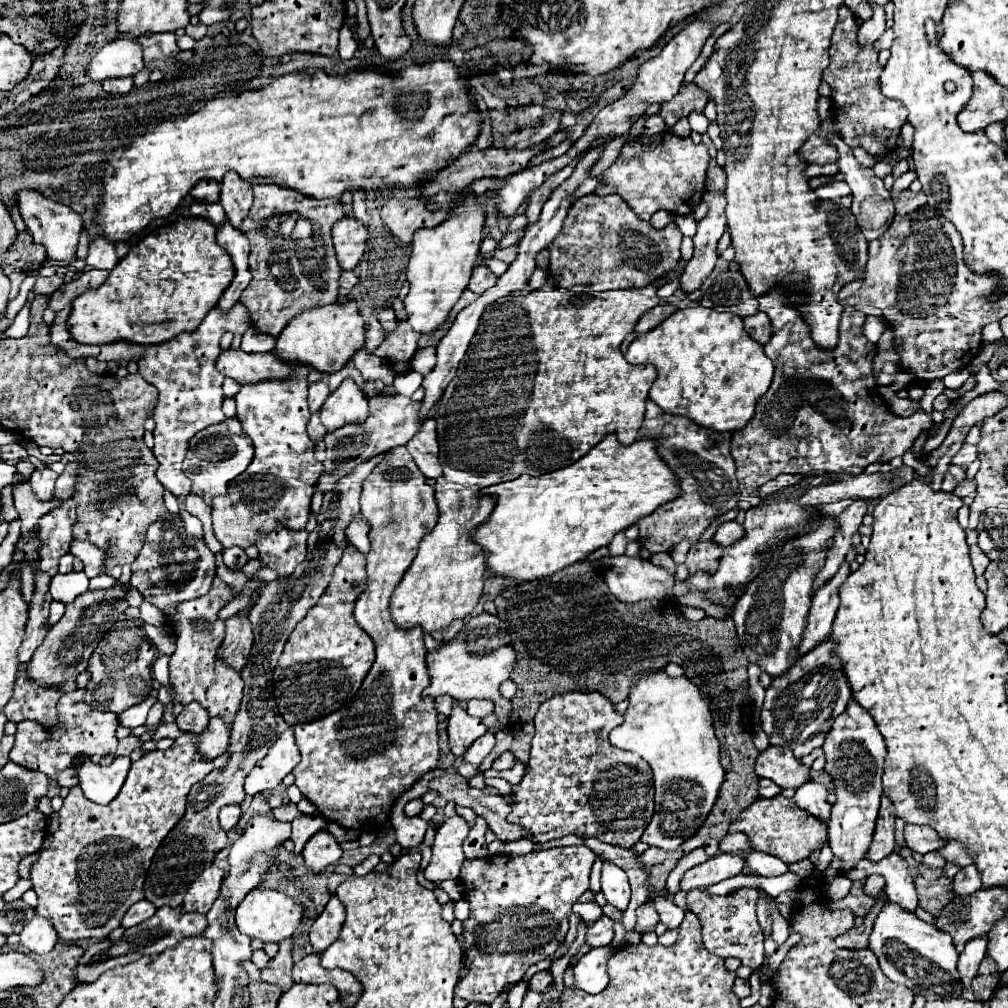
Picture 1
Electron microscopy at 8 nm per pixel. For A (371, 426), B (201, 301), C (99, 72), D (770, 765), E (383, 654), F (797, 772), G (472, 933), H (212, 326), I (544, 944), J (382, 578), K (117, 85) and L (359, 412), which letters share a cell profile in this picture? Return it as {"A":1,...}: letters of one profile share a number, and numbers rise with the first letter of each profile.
{"A":1,"B":2,"C":3,"D":4,"E":5,"F":4,"G":6,"H":7,"I":6,"J":5,"K":8,"L":9}

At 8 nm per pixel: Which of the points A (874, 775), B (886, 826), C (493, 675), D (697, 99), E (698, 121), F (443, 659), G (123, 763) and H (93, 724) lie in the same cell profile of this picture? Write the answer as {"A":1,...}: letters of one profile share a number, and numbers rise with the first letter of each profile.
{"A":1,"B":2,"C":3,"D":4,"E":5,"F":3,"G":6,"H":7}

